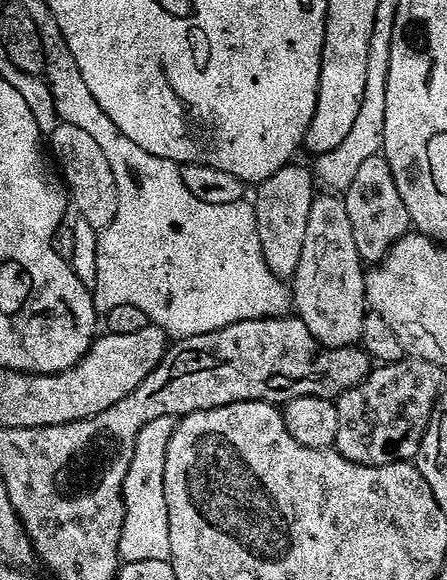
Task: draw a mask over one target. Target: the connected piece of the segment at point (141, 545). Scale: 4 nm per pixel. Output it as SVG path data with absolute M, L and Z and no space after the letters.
M165 417L148 423L148 427L144 427L144 431L140 431L138 436L134 447L134 462L130 464L124 488L126 519L122 523L122 538L118 544L123 562L170 560L170 520L164 487L168 473L166 448L175 428L175 418Z

